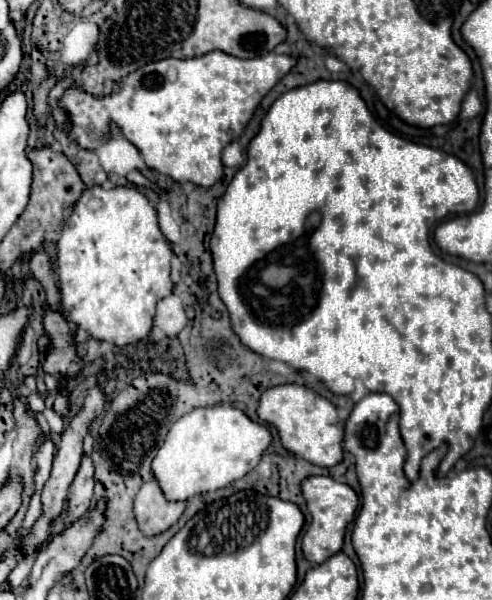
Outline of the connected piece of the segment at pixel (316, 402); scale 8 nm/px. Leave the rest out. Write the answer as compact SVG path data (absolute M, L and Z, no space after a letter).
M295 383L267 389L261 395L257 415L261 421L277 427L285 449L307 459L309 463L319 465L319 467L333 467L343 461L345 431L337 415L337 407L329 399L317 395L315 391L303 385L295 385Z

